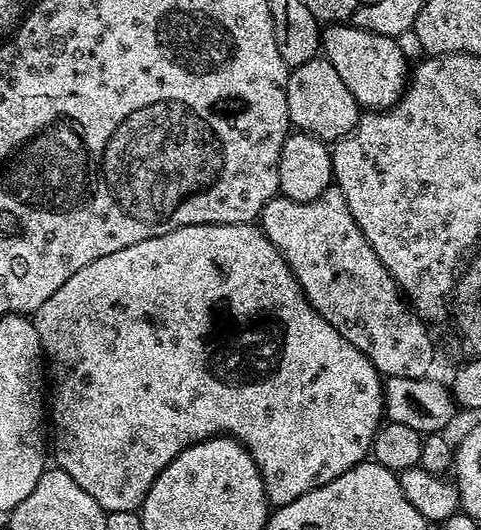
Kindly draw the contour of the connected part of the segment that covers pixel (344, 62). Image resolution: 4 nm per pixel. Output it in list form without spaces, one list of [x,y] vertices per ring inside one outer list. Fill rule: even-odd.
[[[350,22],[328,26],[321,35],[322,54],[345,81],[349,93],[367,111],[386,111],[402,99],[409,83],[409,63],[398,38],[366,31]]]

